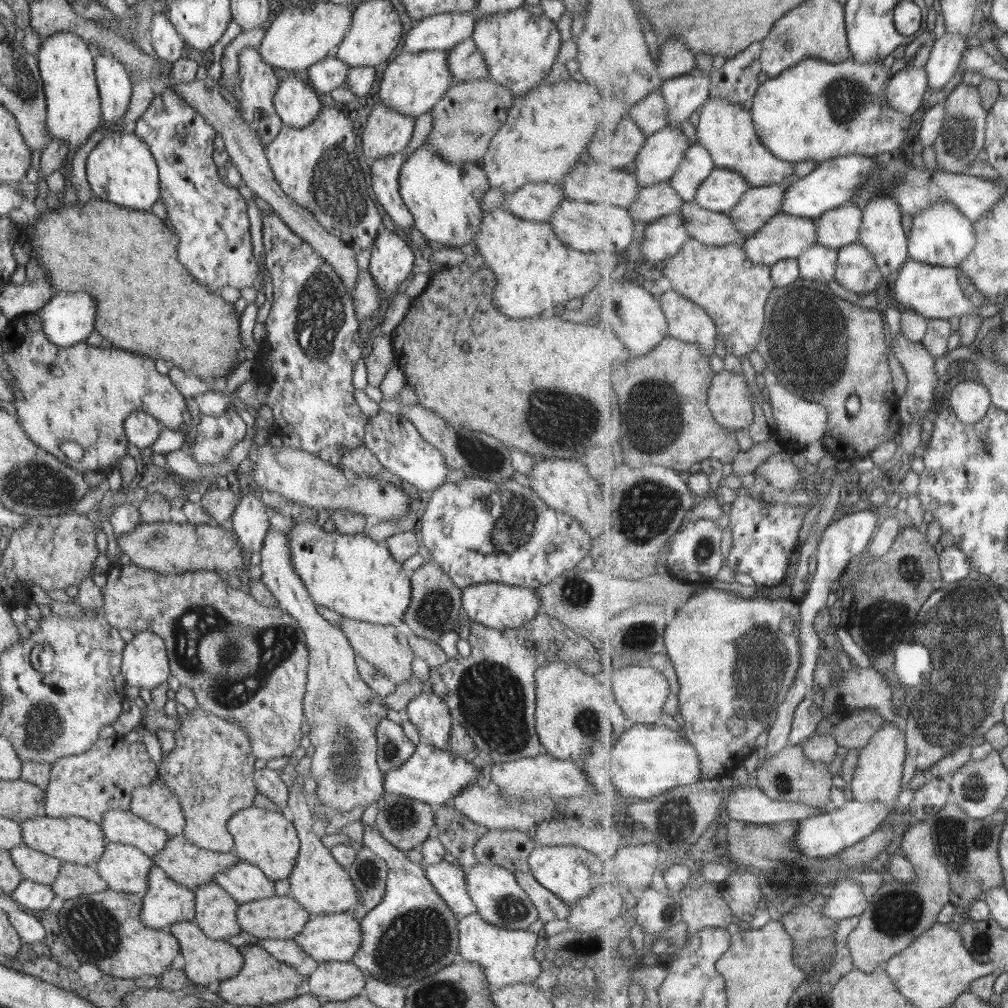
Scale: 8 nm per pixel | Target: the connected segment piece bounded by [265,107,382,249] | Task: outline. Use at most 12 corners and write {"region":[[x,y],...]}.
{"region":[[322,108],[265,156],[316,223],[371,248],[381,216],[354,124]]}

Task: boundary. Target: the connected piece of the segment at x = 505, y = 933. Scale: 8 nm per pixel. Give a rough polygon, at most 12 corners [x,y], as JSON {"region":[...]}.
{"region":[[458,920],[458,957],[491,989],[531,984],[539,935]]}

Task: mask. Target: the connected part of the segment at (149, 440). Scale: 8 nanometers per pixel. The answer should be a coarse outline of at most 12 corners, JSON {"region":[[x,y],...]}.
{"region":[[145,411],[124,419],[128,442],[140,449],[160,436],[159,421]]}

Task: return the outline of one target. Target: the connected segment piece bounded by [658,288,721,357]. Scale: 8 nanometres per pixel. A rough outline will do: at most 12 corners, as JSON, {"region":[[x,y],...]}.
{"region":[[675,288],[658,298],[670,335],[715,355],[721,332],[704,306]]}

